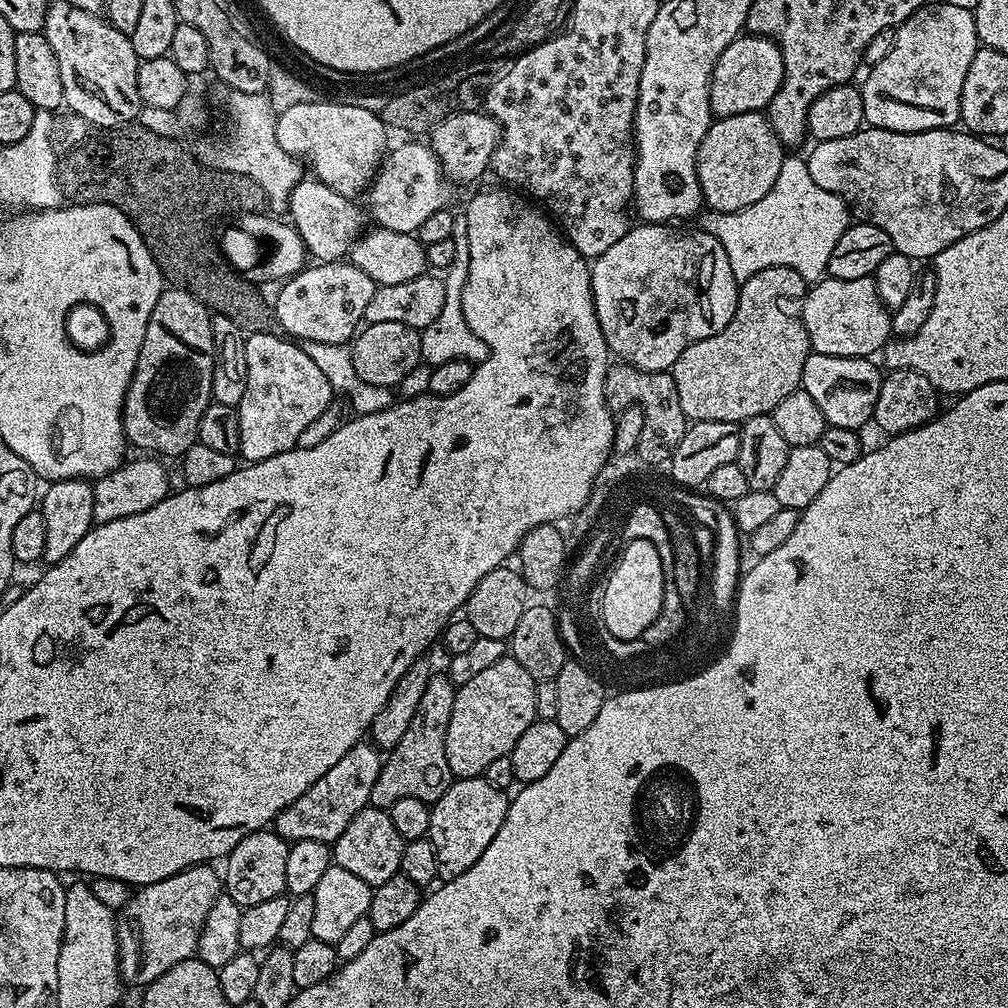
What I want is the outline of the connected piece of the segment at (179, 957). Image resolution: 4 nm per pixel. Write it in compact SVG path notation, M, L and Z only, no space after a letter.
M195 864L162 882L137 887L130 902L118 913L123 926L116 936L116 954L120 958L120 979L125 985L152 984L166 974L170 966L196 956L202 926L216 899L222 894L222 876L215 867Z

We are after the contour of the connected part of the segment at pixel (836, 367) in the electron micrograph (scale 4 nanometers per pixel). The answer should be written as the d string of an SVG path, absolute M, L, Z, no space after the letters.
M812 352L802 366L800 379L802 391L814 398L825 421L834 428L863 429L864 423L872 420L872 411L878 402L878 390L882 372L872 365L871 359L863 356L831 356Z

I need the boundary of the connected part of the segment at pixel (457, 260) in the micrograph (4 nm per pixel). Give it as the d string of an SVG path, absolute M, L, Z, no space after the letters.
M463 212L454 214L451 239L454 242L454 262L444 270L442 279L446 286L445 305L430 326L421 331L421 359L430 366L452 360L468 360L473 364L480 363L488 356L488 347L474 334L467 317L466 304L462 300L466 274L469 273L469 230L466 227L466 216Z

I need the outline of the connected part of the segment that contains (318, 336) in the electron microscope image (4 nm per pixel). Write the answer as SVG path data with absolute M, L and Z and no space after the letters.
M336 260L332 264L313 263L297 272L295 276L289 276L279 285L280 293L276 296L276 304L274 300L275 323L277 320L281 328L279 331L296 342L309 340L347 345L361 327L366 305L370 303L370 298L374 298L377 287L378 285L369 276L362 274L362 270L358 270L358 266L354 266L351 262Z

